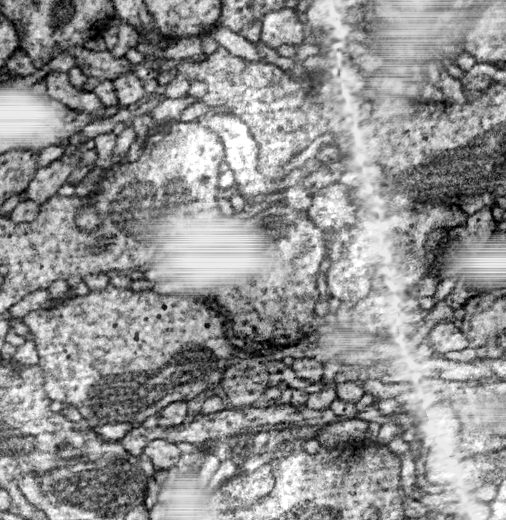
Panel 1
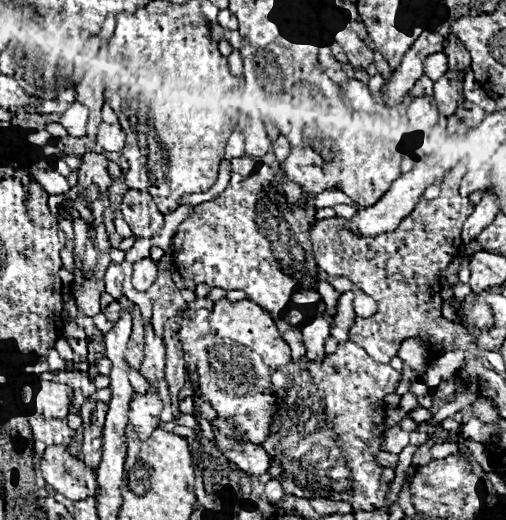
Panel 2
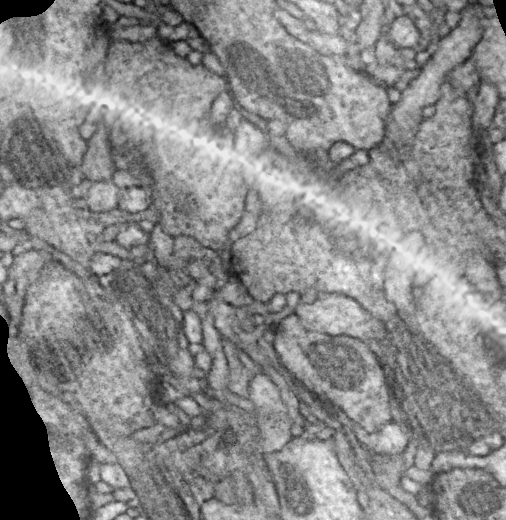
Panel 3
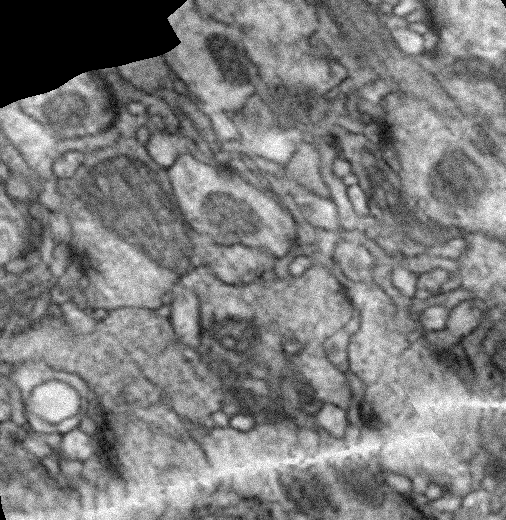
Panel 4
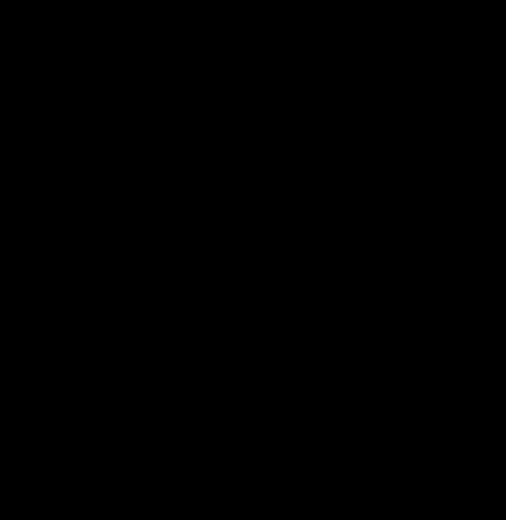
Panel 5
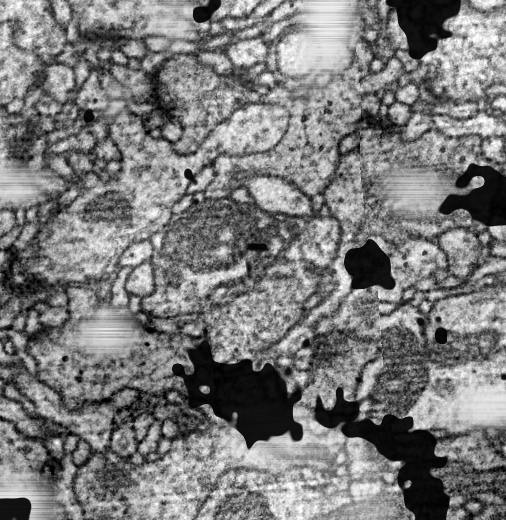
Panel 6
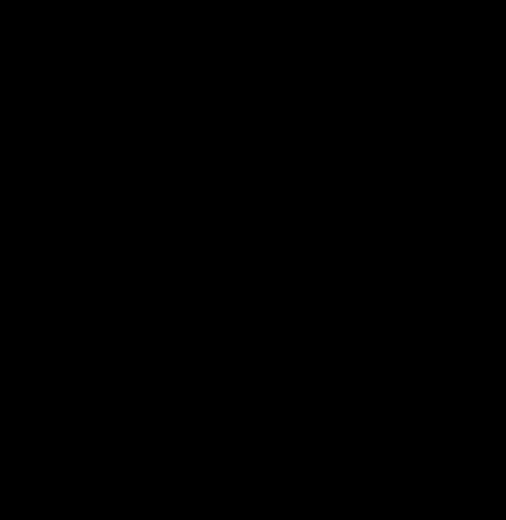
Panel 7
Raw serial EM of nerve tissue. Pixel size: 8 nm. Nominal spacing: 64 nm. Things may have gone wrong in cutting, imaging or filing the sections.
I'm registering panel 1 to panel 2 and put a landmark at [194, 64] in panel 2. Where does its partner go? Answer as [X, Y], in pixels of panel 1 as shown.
[97, 319]

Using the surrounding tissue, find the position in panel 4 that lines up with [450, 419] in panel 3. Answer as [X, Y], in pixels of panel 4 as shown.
[108, 181]

